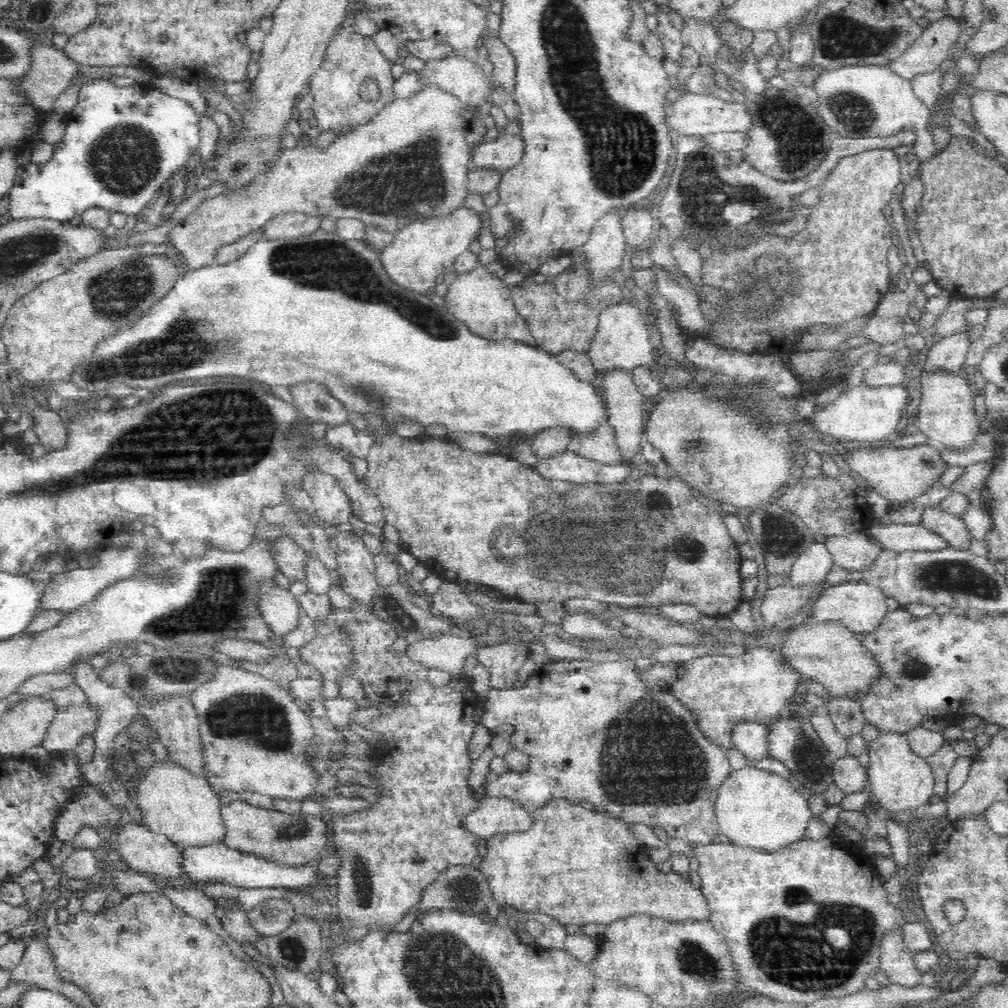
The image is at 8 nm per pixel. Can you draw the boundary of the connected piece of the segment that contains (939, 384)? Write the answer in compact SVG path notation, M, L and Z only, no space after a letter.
M923 368L920 382L920 406L916 421L918 430L928 436L931 443L966 452L974 446L974 438L982 432L974 412L974 392L966 382L966 372L946 371L942 368Z

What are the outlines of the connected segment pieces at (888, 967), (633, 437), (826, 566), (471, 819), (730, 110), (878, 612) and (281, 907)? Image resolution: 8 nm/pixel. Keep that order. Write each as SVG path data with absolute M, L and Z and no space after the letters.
M892 927L883 932L878 951L879 968L884 970L888 980L914 986L922 984L911 957L911 950L904 944L901 927Z
M617 368L603 377L602 388L604 388L602 394L606 398L608 422L615 428L616 440L624 453L622 463L628 463L630 467L636 468L634 462L640 457L640 444L644 439L646 399L633 381L633 375L619 371Z
M822 542L808 545L808 550L798 556L792 566L788 581L794 585L819 584L833 570L833 555Z
M478 796L473 809L461 816L461 825L478 838L490 838L497 832L526 830L532 821L531 812L516 799L507 796Z
M686 93L676 102L669 103L661 112L662 122L667 126L669 134L678 136L706 136L719 132L747 132L750 124L745 103L736 96L717 96Z
M848 580L826 587L821 593L817 593L809 606L811 606L811 616L814 621L833 620L841 623L854 634L868 634L882 624L887 611L885 600L885 594L877 586L862 581Z
M282 897L266 899L246 913L248 922L265 937L281 933L292 920L294 903Z

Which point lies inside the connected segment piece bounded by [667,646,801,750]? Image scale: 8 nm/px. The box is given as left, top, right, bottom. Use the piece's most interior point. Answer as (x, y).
(721, 690)

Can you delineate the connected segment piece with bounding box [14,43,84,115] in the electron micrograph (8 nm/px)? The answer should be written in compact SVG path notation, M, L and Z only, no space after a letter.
M38 43L33 49L31 72L14 87L40 114L47 115L83 66L66 57L62 50Z

